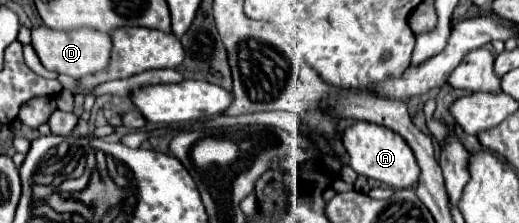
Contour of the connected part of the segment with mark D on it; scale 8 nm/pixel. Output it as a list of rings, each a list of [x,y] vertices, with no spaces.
[[[38,26],[38,28],[32,28],[32,48],[36,50],[40,62],[48,70],[54,70],[58,74],[68,74],[78,80],[82,76],[100,72],[100,70],[104,70],[104,66],[108,66],[112,42],[110,42],[108,34],[90,30],[90,28],[60,32],[60,30],[52,30],[46,26]]]

